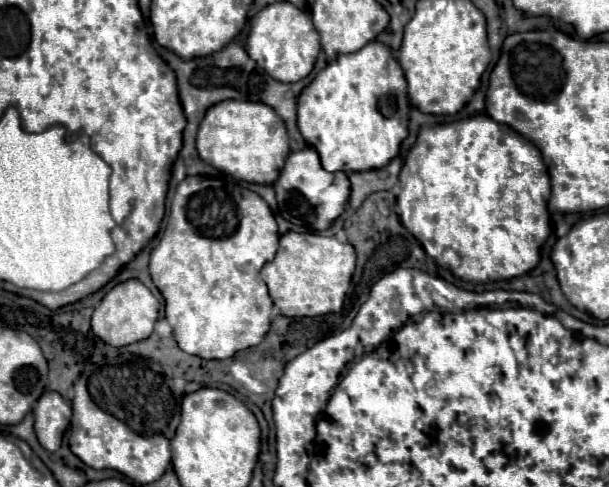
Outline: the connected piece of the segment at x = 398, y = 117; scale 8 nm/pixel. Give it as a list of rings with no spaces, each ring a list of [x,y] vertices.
[[[368,42],[352,54],[340,54],[330,62],[318,78],[306,86],[298,98],[298,130],[304,140],[320,154],[322,166],[328,172],[362,172],[384,168],[399,154],[400,142],[408,136],[410,102],[406,94],[406,78],[400,64],[392,58],[390,48],[380,42]]]

